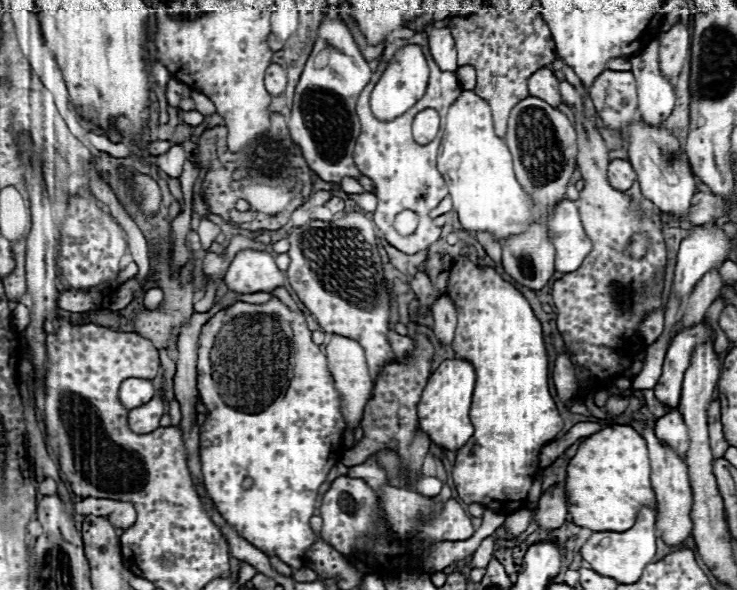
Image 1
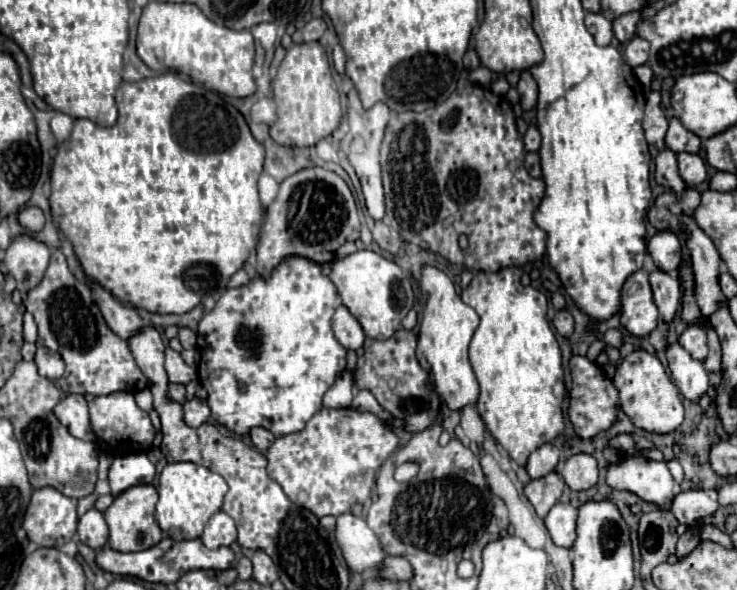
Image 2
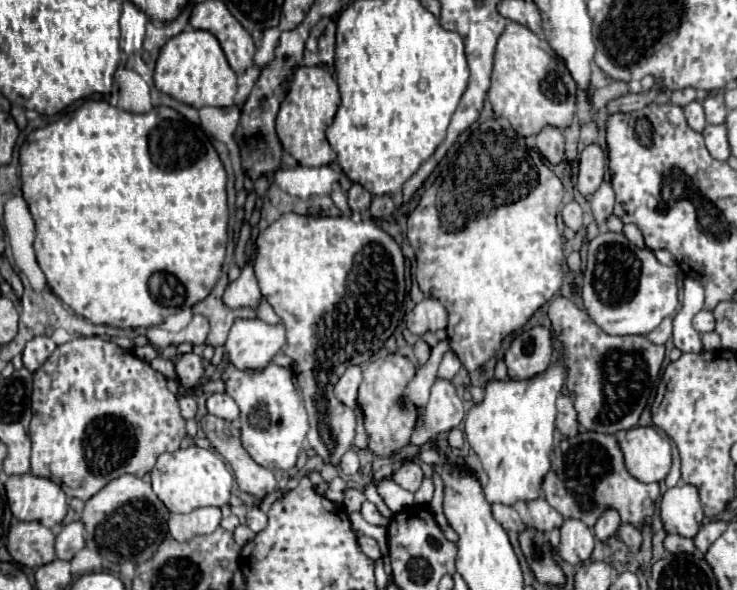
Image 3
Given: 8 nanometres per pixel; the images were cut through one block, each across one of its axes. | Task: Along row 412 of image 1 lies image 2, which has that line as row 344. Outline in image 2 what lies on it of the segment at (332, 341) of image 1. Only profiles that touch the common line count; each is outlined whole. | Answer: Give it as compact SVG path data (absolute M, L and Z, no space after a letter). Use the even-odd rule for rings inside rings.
M346 306L336 308L332 316L332 330L336 340L348 350L358 350L364 344L364 330L358 320L346 310Z

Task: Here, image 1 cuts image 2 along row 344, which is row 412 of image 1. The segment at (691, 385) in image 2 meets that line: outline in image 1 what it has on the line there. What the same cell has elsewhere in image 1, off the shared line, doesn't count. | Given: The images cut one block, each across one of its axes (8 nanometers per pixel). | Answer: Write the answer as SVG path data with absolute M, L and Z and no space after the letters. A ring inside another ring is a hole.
M672 410L656 420L656 436L680 454L688 450L688 426L684 424L684 418L678 410Z

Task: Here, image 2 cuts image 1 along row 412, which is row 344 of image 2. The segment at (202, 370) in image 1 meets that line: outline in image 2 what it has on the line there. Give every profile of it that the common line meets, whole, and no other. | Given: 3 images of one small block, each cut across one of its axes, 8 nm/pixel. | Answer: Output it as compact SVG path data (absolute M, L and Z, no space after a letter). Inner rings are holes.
M286 258L286 262L280 262L276 268L274 268L274 274L270 274L270 278L256 278L256 280L250 280L248 284L244 286L238 286L238 288L228 288L220 300L216 302L214 310L206 312L198 324L198 334L202 334L202 338L206 340L206 348L202 352L202 360L198 364L198 376L200 376L200 382L202 386L206 388L208 392L208 406L210 406L210 412L212 412L212 418L226 426L228 430L232 430L234 434L248 434L250 428L254 426L262 426L266 430L270 430L274 436L286 436L286 434L294 434L294 432L300 432L306 422L322 408L322 396L324 392L334 384L334 380L344 372L346 368L346 354L348 350L334 338L334 332L330 328L330 318L334 314L334 302L336 302L336 286L334 282L322 272L322 266L318 266L318 262L310 262L308 258Z

